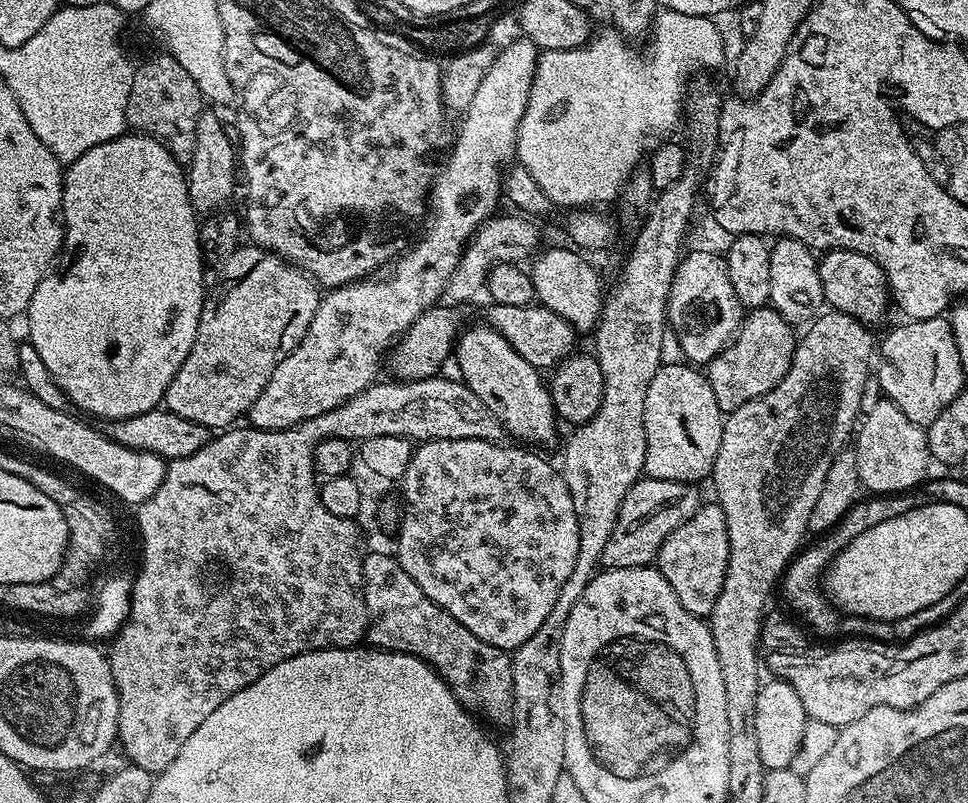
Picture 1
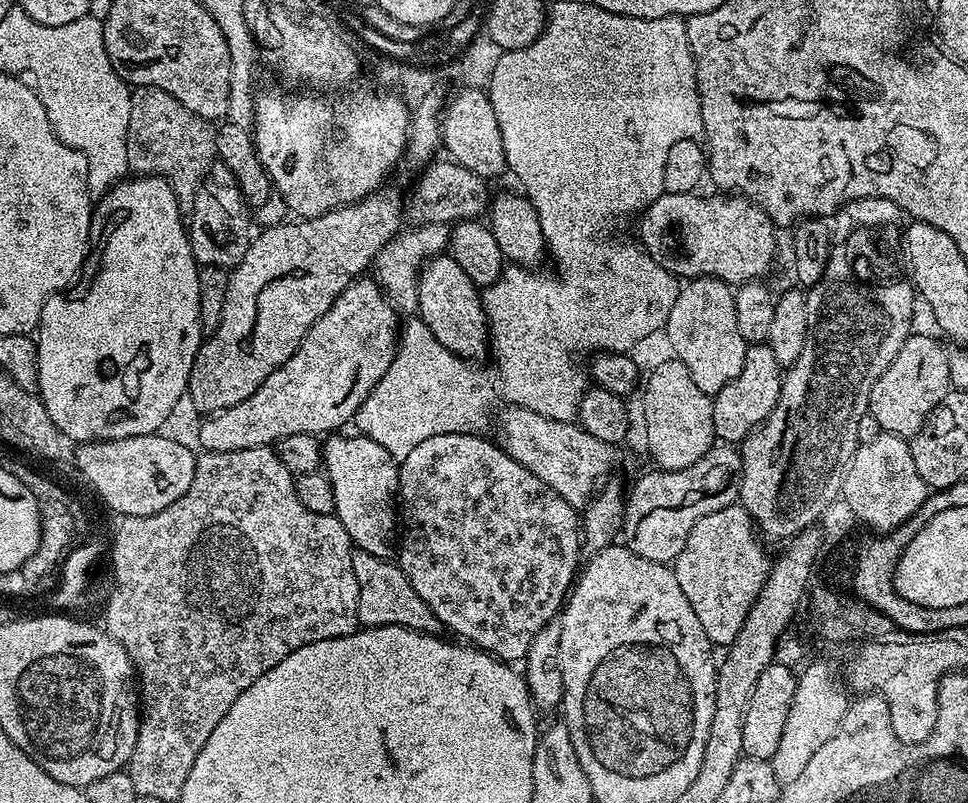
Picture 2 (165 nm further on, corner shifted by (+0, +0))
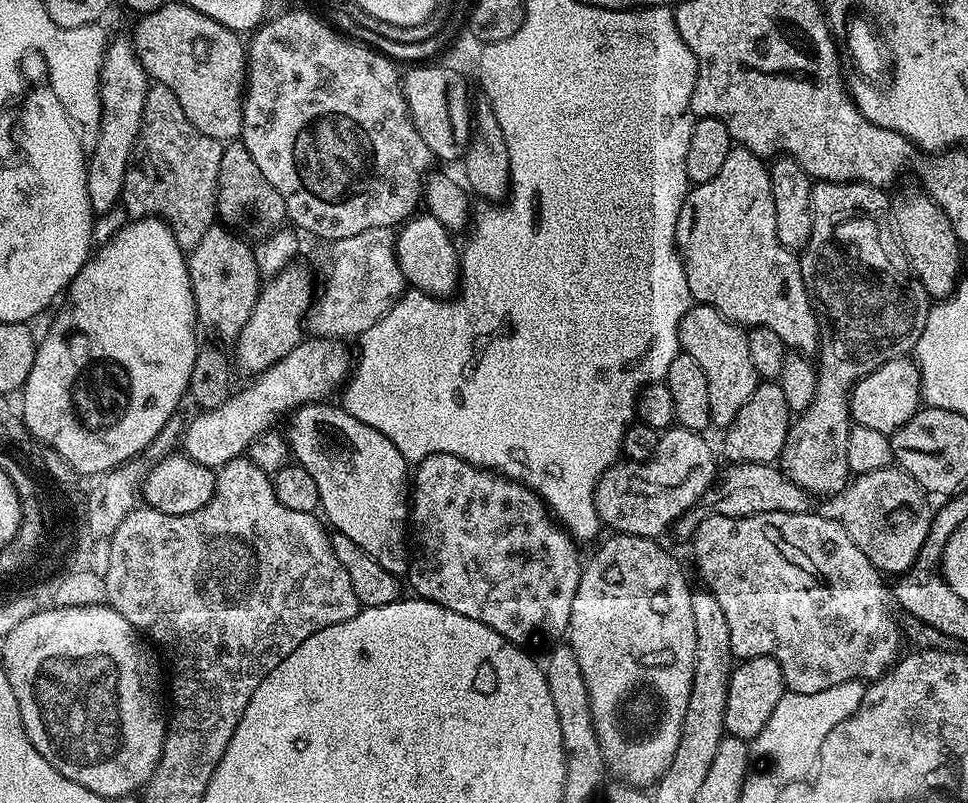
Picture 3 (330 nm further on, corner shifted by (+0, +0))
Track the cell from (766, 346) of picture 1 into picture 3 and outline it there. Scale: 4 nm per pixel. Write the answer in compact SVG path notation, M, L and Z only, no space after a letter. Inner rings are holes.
M779 382L757 383L754 394L738 410L734 422L728 425L724 436L724 452L732 464L771 464L775 465L784 449L790 427L790 413L786 394L782 394Z

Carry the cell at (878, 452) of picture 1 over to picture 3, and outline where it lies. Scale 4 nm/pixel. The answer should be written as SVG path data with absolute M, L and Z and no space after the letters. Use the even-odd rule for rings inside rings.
M899 466L876 469L857 475L842 493L838 519L850 534L854 546L870 558L881 574L903 574L918 558L922 542L930 530L933 505L928 505L929 493Z

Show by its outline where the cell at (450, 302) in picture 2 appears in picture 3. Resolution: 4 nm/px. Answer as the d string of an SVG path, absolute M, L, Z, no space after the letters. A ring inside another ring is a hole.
M417 214L411 220L405 220L403 224L399 225L396 232L396 257L405 281L415 291L441 298L451 297L457 291L460 282L460 252L457 245L456 248L452 245L452 240L454 240L453 233L448 232L446 226L442 226L442 222L438 222L438 218L427 214Z

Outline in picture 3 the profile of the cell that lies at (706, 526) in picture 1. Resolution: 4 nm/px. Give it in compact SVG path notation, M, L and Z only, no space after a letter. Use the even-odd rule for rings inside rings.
M815 510L807 512L771 512L770 514L754 514L753 516L713 516L705 515L691 537L692 552L696 555L696 568L704 579L703 587L712 594L722 606L722 614L726 614L726 622L730 626L730 646L733 657L749 660L755 656L769 656L778 662L784 675L784 687L789 692L798 694L818 694L818 690L830 690L830 686L838 686L838 682L862 680L871 682L879 680L901 655L902 628L892 617L888 609L890 604L890 588L884 585L885 577L872 565L870 558L854 546L850 534L844 529L839 519L819 516Z

